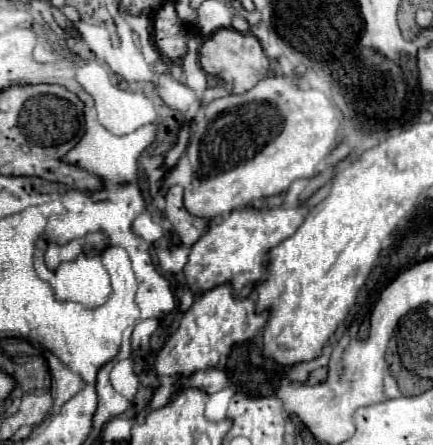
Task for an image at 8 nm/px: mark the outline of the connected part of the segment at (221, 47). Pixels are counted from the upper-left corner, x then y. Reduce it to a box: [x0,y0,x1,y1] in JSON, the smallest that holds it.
[200,28,270,94]

